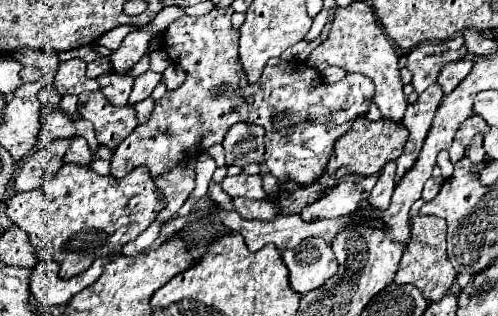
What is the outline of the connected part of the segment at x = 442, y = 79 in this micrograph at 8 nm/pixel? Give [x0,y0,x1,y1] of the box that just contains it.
[437,59,473,93]

